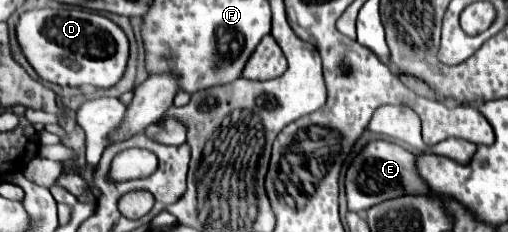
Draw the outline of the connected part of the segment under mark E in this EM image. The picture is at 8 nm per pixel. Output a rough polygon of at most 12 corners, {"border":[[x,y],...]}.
{"border":[[369,141],[345,171],[349,211],[425,193],[413,153]]}

